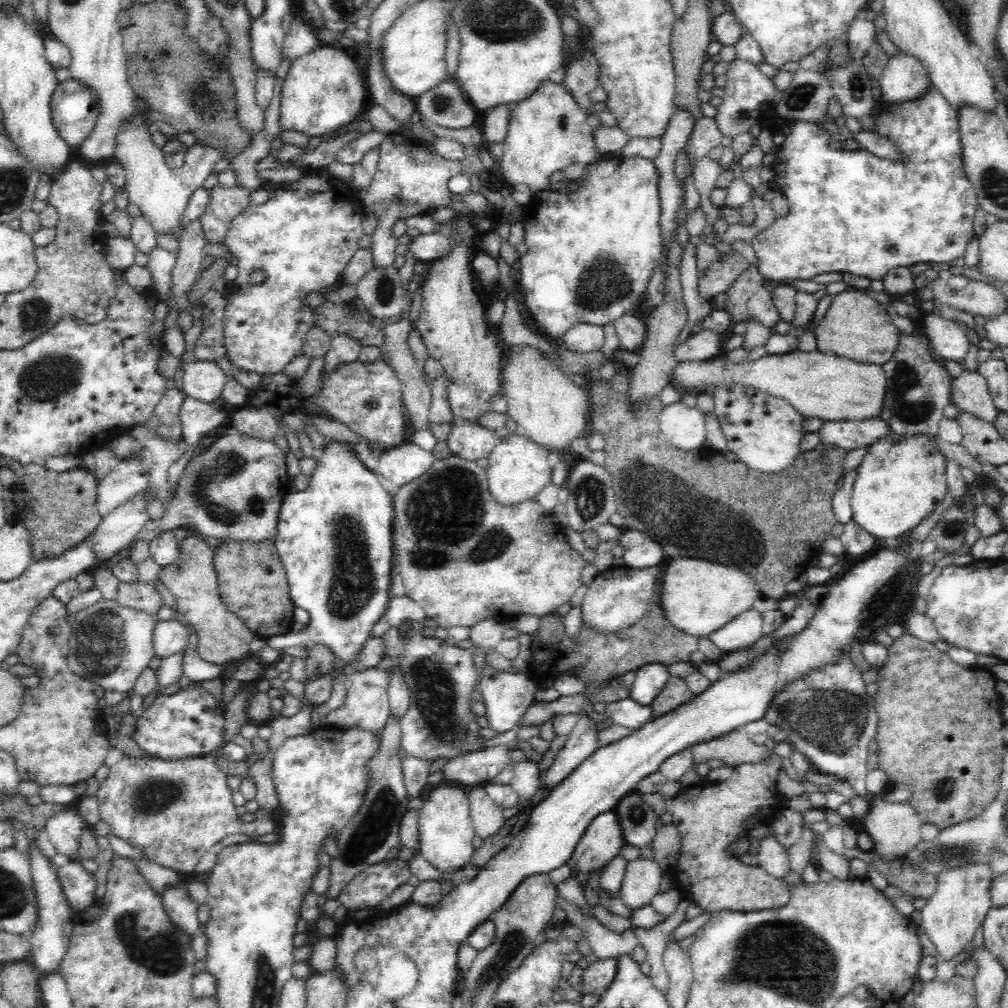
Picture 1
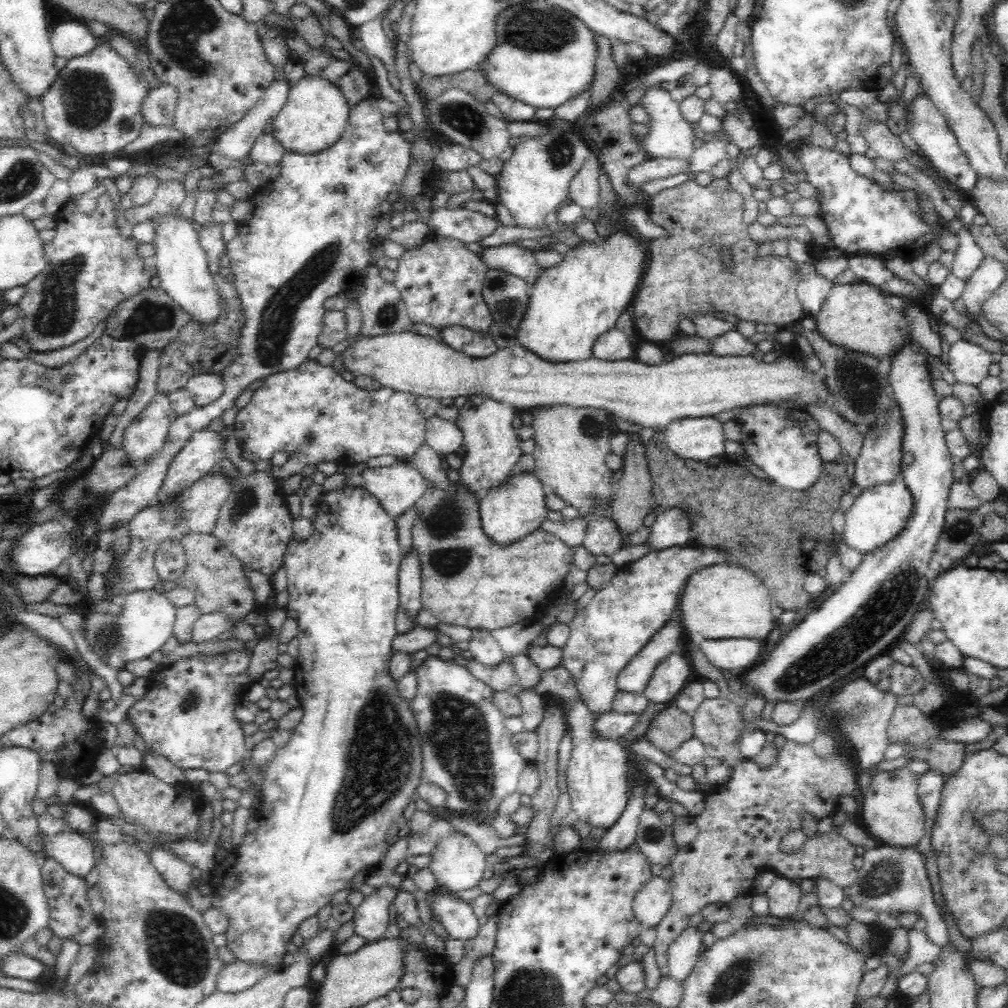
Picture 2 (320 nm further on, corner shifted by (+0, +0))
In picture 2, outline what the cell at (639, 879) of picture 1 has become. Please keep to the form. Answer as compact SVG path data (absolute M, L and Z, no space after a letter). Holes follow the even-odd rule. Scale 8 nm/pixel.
M661 875L653 876L634 897L633 912L636 919L644 928L657 928L670 910L672 899L669 880Z

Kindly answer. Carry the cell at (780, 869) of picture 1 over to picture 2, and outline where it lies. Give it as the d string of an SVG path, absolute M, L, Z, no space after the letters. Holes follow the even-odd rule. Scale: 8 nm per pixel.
M776 875L772 886L766 890L769 898L769 914L778 919L793 917L799 907L799 900L802 895L800 887L794 885L784 875Z

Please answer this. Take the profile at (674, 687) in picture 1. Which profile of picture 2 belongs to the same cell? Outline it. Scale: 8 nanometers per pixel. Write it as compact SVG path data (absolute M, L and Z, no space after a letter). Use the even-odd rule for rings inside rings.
M677 706L662 709L648 726L644 737L647 738L656 748L664 752L666 756L675 755L675 750L689 738L693 737L693 718L681 712Z

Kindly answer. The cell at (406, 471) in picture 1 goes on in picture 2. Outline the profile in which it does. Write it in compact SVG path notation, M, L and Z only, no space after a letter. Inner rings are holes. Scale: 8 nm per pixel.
M409 463L367 468L361 478L360 488L374 496L395 522L402 513L416 506L428 486L420 472Z

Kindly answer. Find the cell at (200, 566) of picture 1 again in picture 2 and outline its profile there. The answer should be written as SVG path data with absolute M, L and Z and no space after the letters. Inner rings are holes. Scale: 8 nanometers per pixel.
M190 533L181 540L188 566L184 576L178 580L178 587L185 587L195 594L195 606L203 614L208 612L223 612L227 618L240 620L248 612L258 608L250 581L246 577L246 565L236 558L214 536L200 533Z

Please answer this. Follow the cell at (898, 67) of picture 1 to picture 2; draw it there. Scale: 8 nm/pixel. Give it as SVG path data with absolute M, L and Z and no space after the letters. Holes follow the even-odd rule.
M920 93L914 98L912 108L907 113L907 132L919 145L922 156L930 161L939 176L948 184L955 184L958 188L967 191L974 188L978 173L972 168L969 158L959 147L956 135L949 129L947 120L924 93Z

